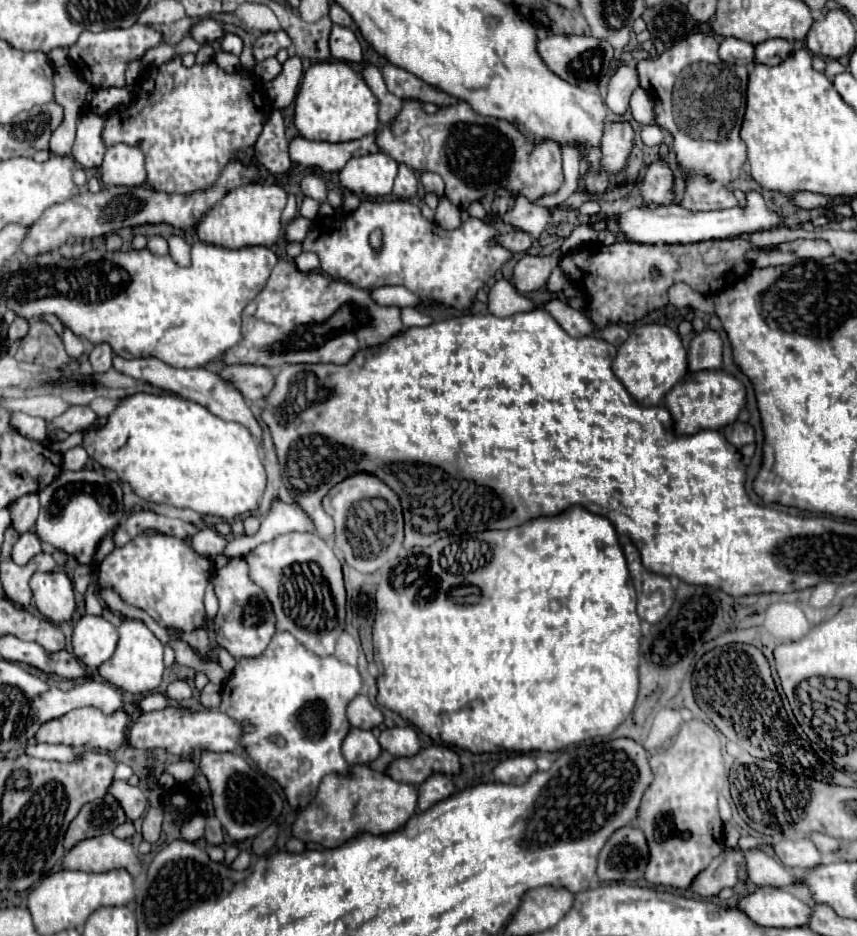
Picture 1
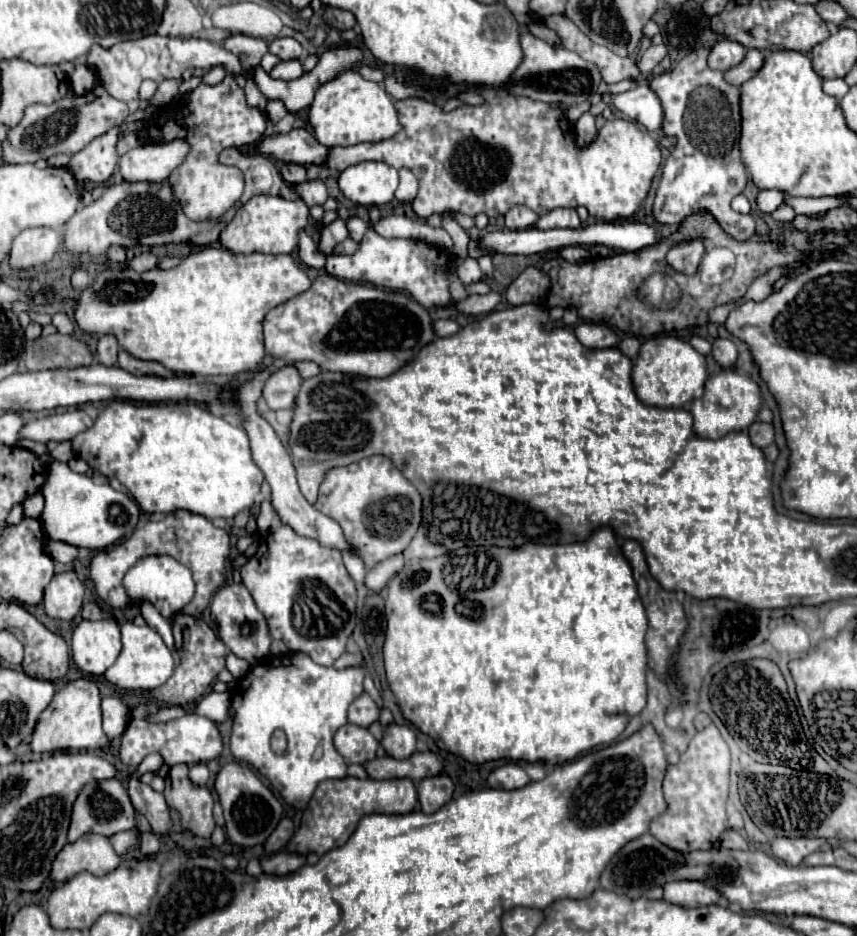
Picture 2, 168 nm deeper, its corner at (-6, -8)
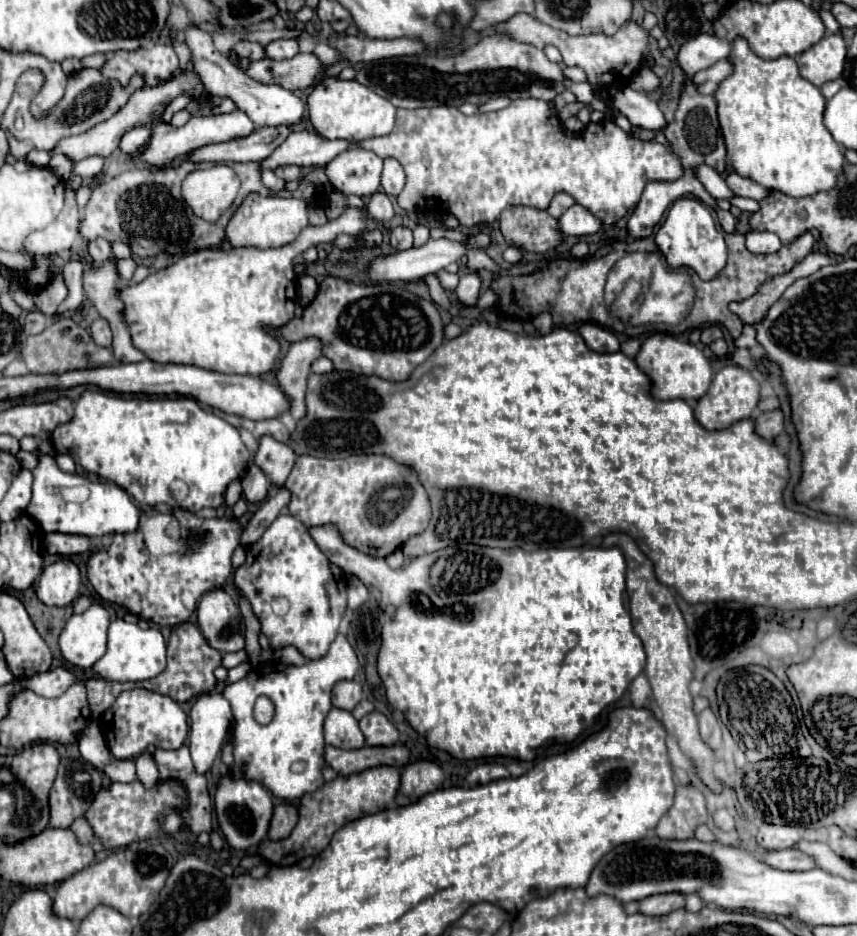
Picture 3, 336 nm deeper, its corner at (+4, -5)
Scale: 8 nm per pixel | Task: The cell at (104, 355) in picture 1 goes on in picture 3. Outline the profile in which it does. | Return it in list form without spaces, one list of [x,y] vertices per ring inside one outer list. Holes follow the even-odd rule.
[[[97,319],[91,325],[91,337],[99,347],[111,347],[111,329],[105,319]]]

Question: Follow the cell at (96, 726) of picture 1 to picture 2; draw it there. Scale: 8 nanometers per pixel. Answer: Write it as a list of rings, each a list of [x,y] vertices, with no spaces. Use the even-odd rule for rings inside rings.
[[[73,680],[65,688],[61,688],[53,702],[41,712],[41,718],[33,730],[31,750],[37,754],[53,752],[53,750],[97,750],[105,748],[109,738],[101,728],[101,696],[99,688],[91,680]]]

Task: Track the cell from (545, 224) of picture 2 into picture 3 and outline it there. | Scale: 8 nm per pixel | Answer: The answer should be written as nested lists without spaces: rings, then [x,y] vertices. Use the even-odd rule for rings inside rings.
[[[573,205],[571,209],[567,209],[561,217],[559,217],[559,231],[563,235],[591,235],[595,233],[601,223],[599,219],[595,219],[587,209]]]

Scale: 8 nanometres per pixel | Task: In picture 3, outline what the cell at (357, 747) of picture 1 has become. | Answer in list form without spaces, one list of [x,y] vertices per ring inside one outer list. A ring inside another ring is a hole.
[[[333,707],[325,719],[325,743],[339,749],[361,749],[365,737],[349,711]]]

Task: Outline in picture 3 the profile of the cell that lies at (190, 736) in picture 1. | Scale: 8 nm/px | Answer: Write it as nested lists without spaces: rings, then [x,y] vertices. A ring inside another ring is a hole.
[[[147,689],[123,691],[123,695],[119,695],[119,699],[103,713],[101,727],[107,733],[105,739],[115,759],[137,759],[147,745],[155,745],[159,749],[179,749],[189,735],[187,715],[179,703]]]

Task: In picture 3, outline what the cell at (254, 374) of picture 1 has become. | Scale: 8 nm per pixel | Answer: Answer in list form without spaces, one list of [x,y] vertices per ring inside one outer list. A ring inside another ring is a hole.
[[[311,337],[293,343],[289,351],[283,355],[279,371],[275,373],[275,383],[287,395],[291,403],[289,411],[295,421],[299,421],[305,415],[305,385],[309,377],[309,367],[317,357],[321,357],[319,339]]]

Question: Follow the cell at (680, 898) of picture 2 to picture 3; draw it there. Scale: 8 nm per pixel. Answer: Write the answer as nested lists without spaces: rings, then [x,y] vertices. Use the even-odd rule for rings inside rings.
[[[657,893],[657,895],[645,897],[641,901],[639,911],[643,911],[643,915],[665,915],[683,905],[685,905],[683,893]]]

